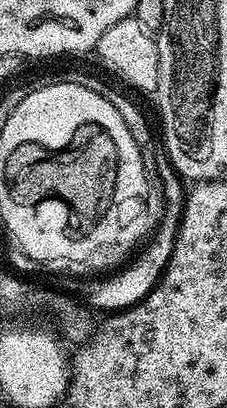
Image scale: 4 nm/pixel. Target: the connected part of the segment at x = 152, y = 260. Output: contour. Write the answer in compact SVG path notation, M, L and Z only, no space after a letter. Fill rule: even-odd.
M166 184L164 187L164 216L161 217L157 227L155 224L154 230L147 240L148 248L141 253L140 260L125 269L124 279L92 279L89 283L84 279L68 279L62 286L63 293L71 299L83 301L96 313L124 311L127 307L141 303L150 293L153 281L159 279L160 274L164 272L164 266L170 261L176 234L180 228L180 216L183 213L182 191L180 195L179 189L174 184Z

